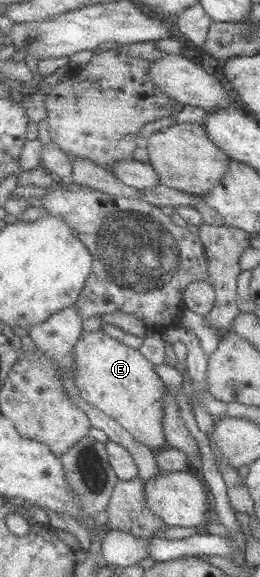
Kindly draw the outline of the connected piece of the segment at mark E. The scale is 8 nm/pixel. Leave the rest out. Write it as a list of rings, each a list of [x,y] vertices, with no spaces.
[[[102,330],[84,331],[76,344],[76,365],[76,385],[87,402],[105,411],[156,452],[170,448],[164,432],[164,392],[169,386],[139,349],[126,346]]]

